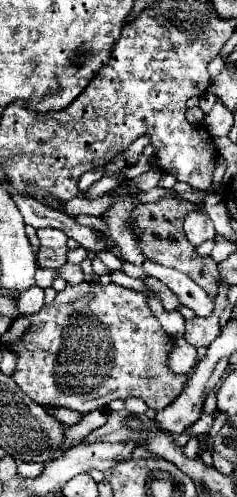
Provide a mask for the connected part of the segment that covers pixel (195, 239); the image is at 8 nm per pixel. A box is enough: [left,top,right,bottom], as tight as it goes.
[184,212,216,246]

